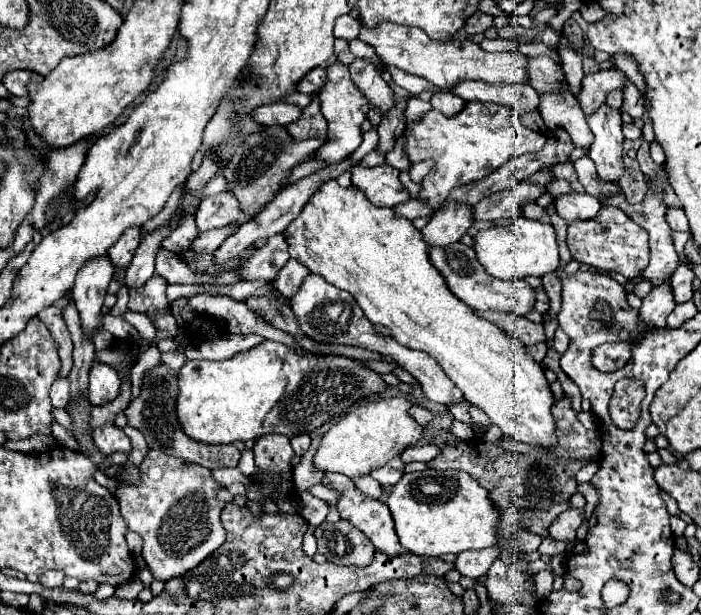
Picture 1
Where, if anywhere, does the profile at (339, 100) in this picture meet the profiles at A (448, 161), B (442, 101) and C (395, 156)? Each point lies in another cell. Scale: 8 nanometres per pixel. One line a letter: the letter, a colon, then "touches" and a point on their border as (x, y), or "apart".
A: apart
B: apart
C: apart

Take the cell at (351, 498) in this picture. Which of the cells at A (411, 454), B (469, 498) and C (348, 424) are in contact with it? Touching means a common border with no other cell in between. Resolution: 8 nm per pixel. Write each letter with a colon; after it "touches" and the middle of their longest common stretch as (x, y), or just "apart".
A: apart
B: touches (395, 529)
C: touches (340, 473)

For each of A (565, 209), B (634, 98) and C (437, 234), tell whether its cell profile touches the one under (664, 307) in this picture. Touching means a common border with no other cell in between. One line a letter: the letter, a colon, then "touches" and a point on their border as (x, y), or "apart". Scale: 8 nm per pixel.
A: apart
B: apart
C: apart

